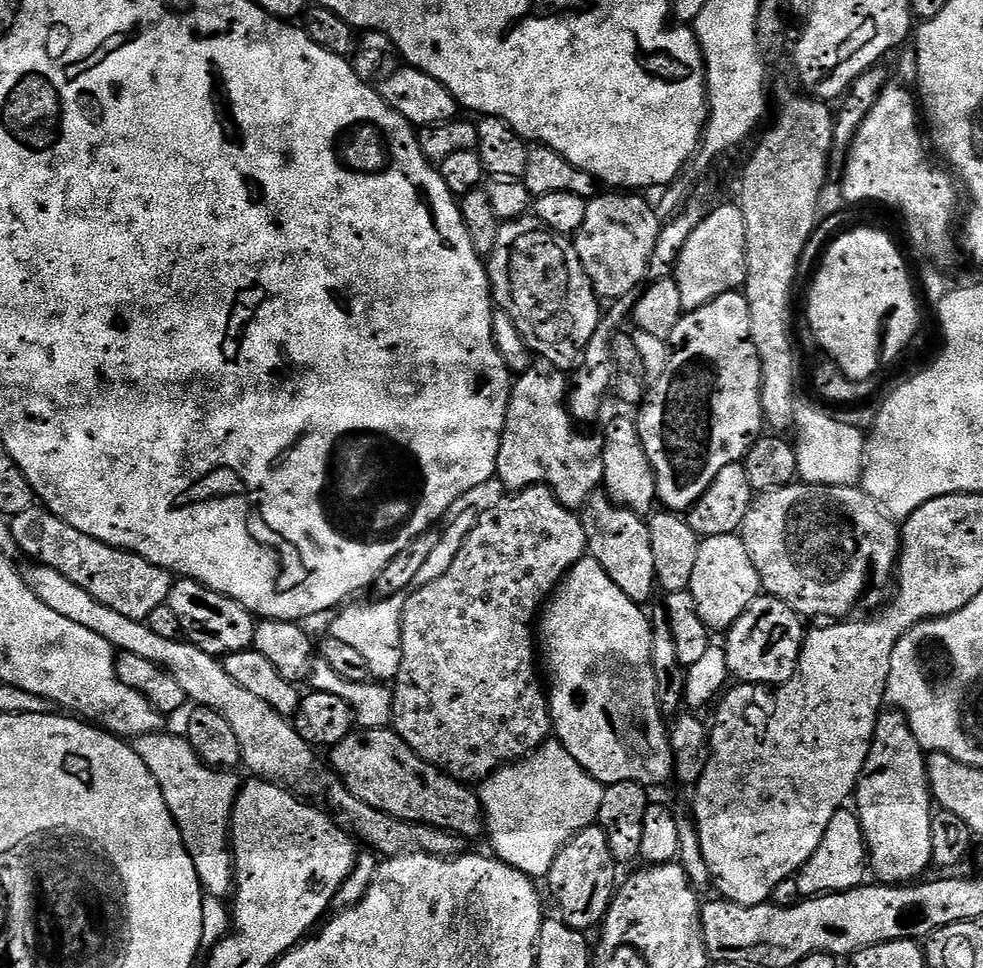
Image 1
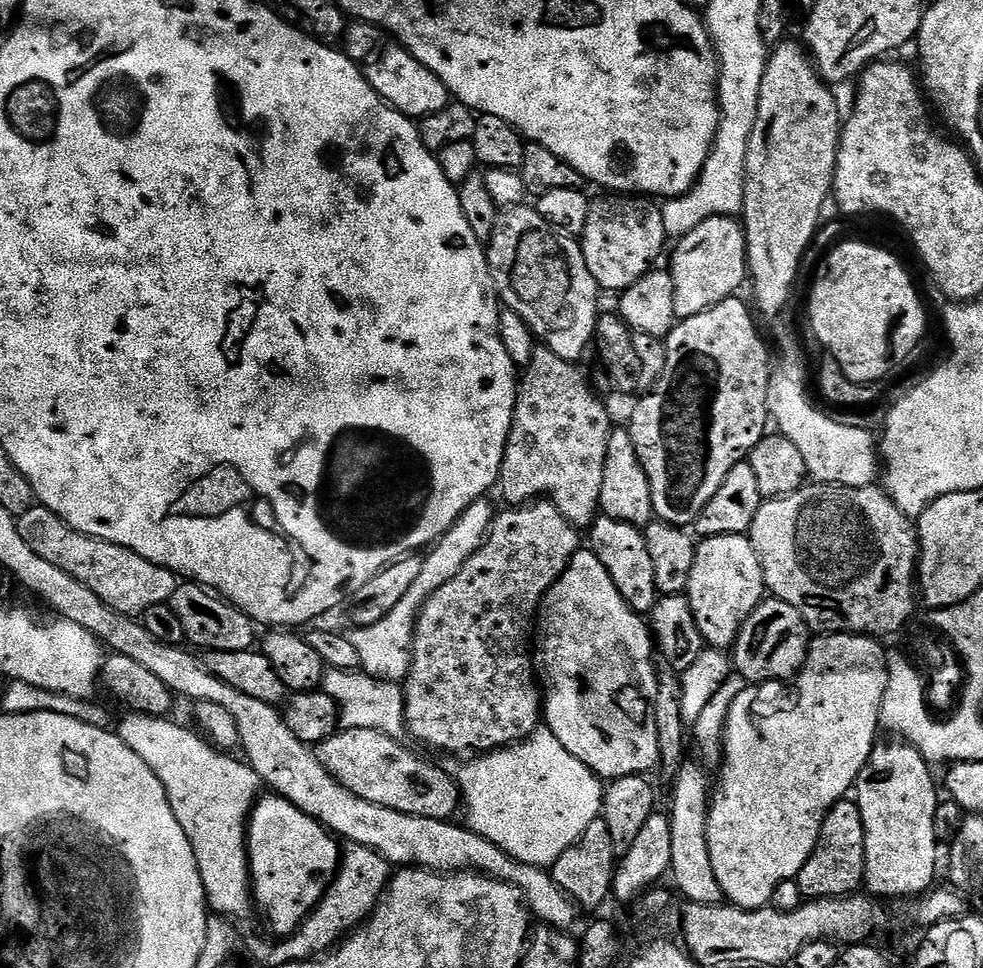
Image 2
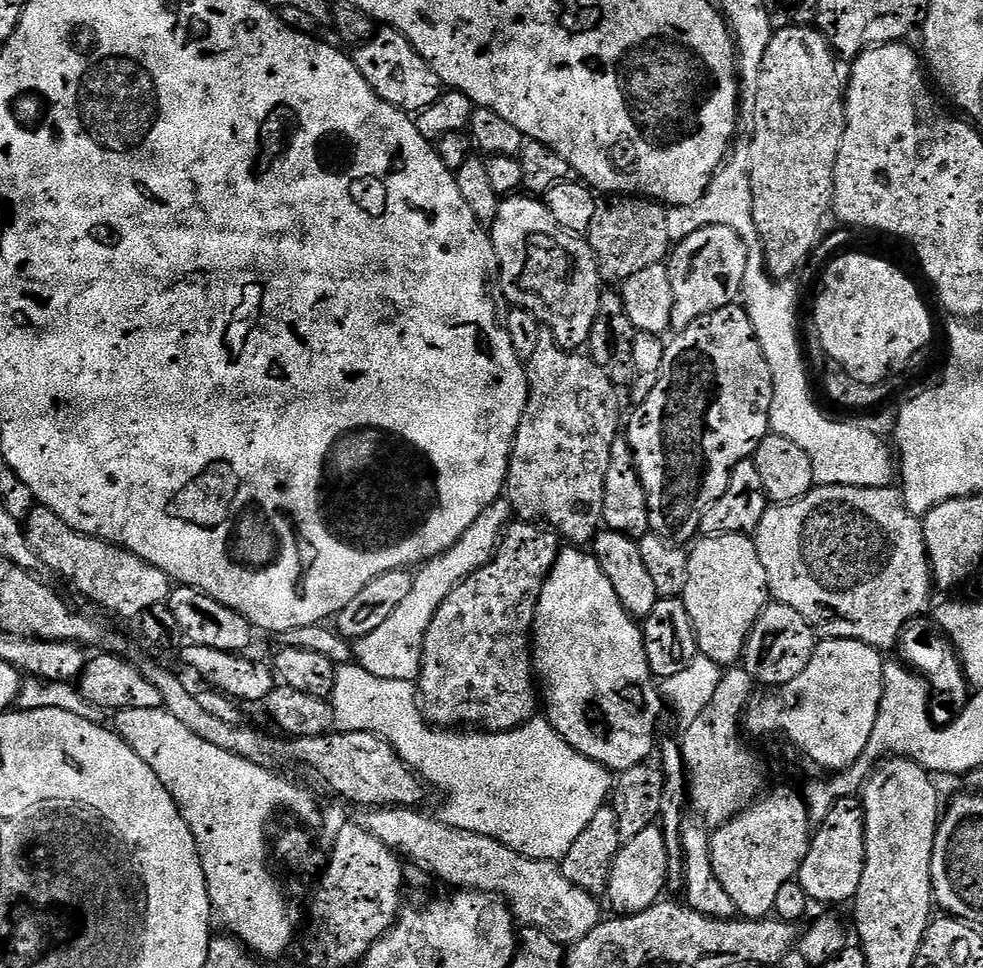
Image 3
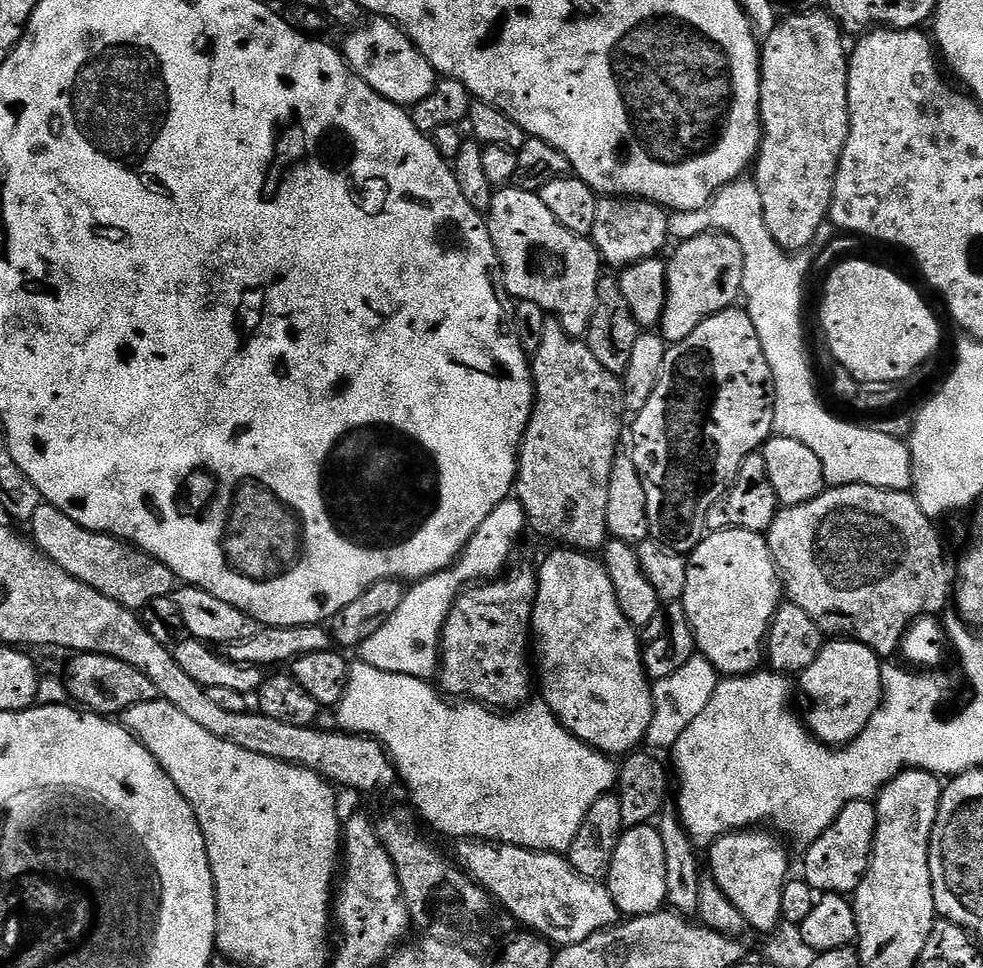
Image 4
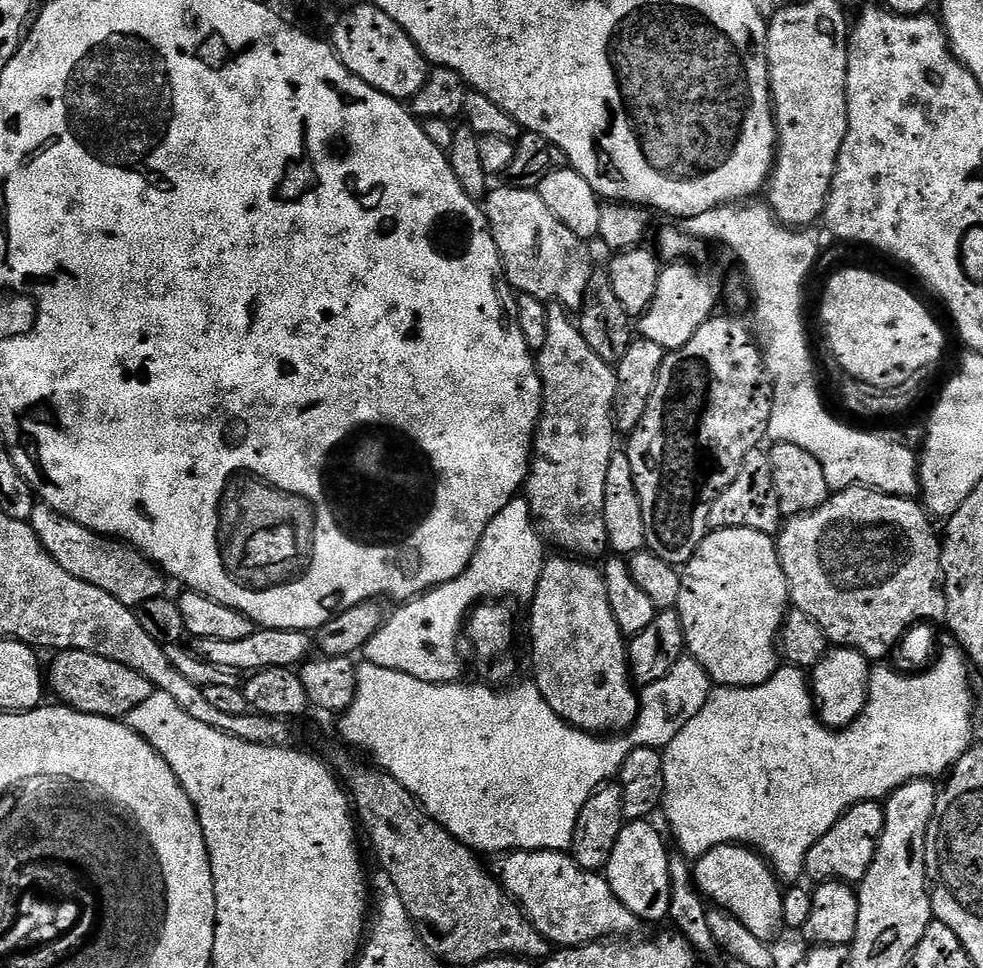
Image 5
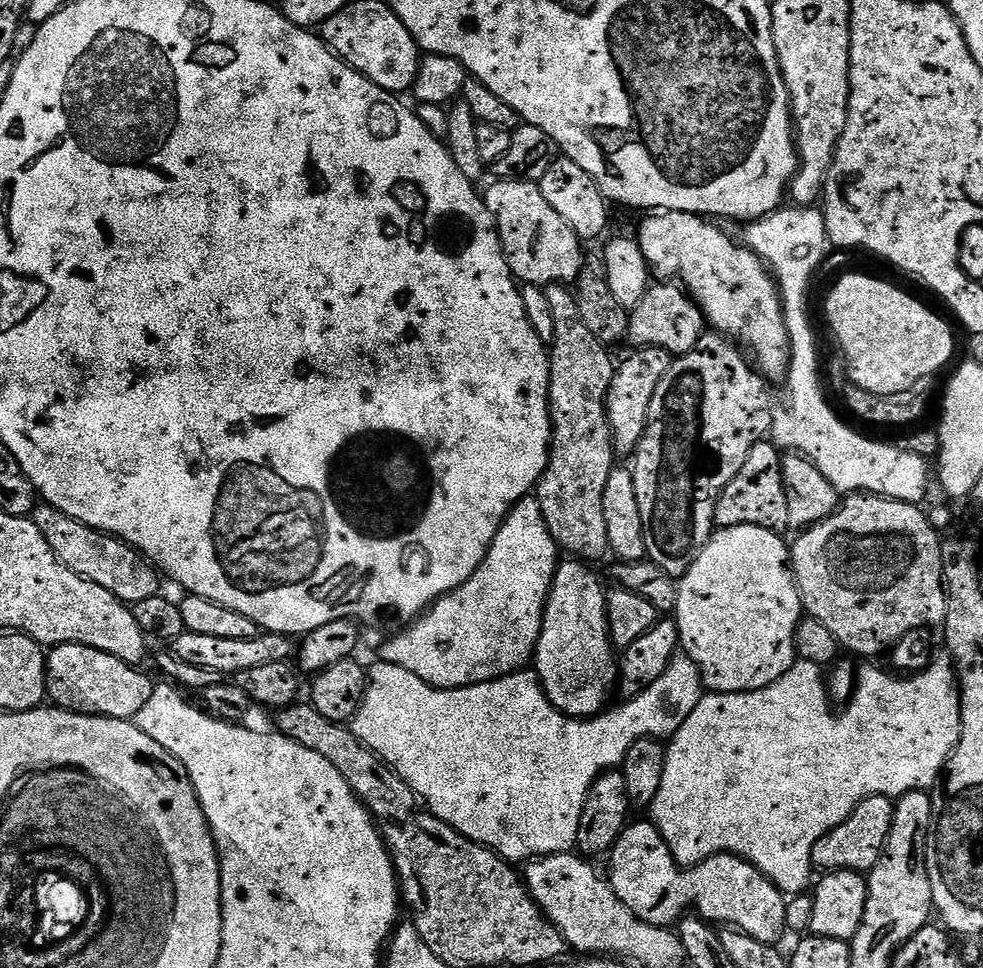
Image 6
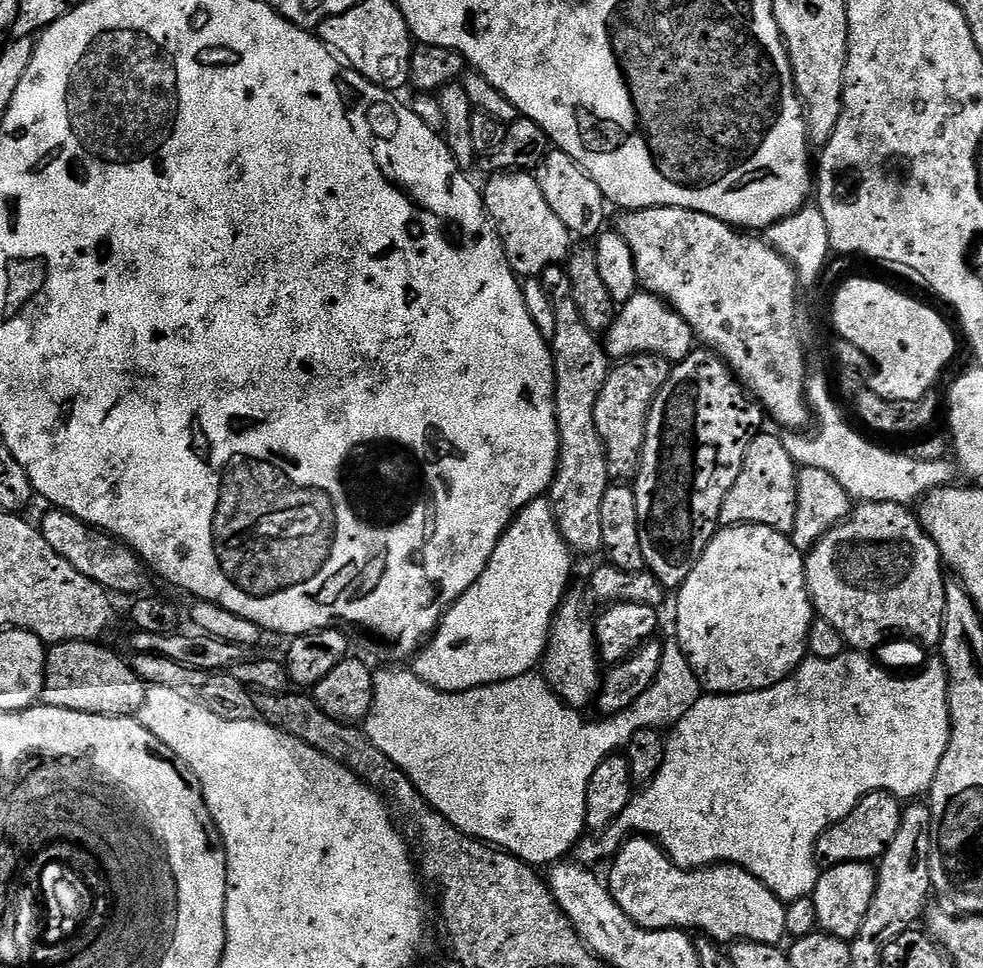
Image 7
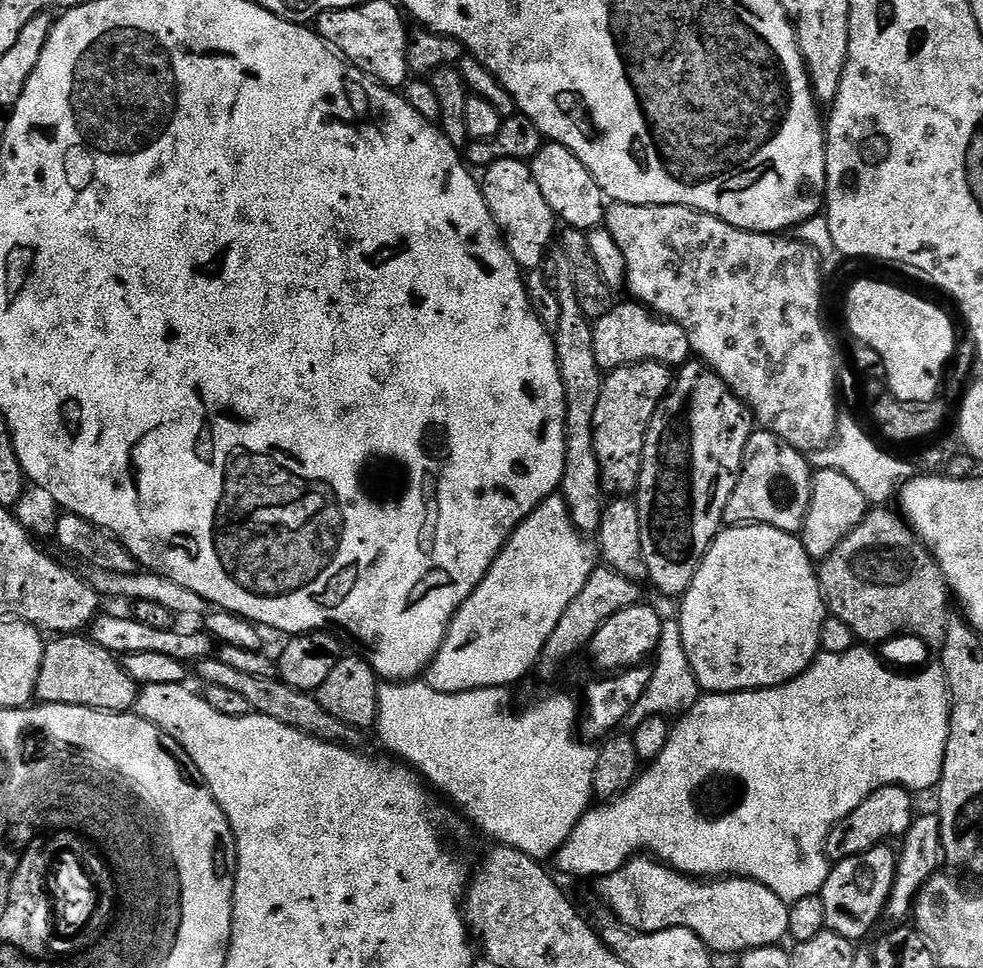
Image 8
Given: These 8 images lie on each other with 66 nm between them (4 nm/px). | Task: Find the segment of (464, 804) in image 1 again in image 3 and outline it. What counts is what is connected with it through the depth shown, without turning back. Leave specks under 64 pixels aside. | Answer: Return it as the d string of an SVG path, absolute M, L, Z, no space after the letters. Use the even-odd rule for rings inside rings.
M140 652L131 654L130 660L160 691L163 707L174 714L178 722L182 722L188 730L194 730L194 734L198 734L200 738L222 746L222 750L230 750L230 754L238 754L263 768L280 766L276 764L301 764L302 767L317 772L338 795L345 796L352 804L416 808L424 800L424 781L396 753L394 746L390 746L390 742L386 742L378 734L333 730L320 736L289 738L283 734L271 736L270 733L259 732L256 728L244 728L245 726L224 722L217 715L209 714L200 704L199 695L195 691L192 693L166 665L159 664Z

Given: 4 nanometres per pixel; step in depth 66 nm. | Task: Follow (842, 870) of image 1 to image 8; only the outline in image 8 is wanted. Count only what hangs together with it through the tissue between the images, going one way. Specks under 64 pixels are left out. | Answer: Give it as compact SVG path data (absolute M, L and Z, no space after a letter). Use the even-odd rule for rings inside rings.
M897 784L874 790L874 794L870 794L862 806L858 806L858 810L850 810L850 814L846 814L846 818L839 820L830 830L824 843L824 855L835 862L866 854L866 850L874 850L879 844L899 841L908 833L914 819L912 800L913 793Z

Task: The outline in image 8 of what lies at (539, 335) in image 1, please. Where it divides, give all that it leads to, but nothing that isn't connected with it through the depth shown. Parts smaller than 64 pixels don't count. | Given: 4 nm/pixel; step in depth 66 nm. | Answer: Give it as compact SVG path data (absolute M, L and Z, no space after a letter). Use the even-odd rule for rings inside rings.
M522 160L494 162L489 168L483 169L482 187L486 206L499 226L512 257L520 263L521 269L539 269L553 247L558 221L550 206L546 206L542 190L538 190L538 182L534 182L531 167Z

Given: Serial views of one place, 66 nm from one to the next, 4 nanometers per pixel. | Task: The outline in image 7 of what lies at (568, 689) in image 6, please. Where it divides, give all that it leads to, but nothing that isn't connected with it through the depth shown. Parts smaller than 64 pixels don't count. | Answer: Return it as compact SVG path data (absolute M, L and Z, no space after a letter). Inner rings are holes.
M569 591L556 611L556 619L552 622L552 635L548 637L548 649L544 652L542 675L554 690L559 700L570 708L584 710L600 695L602 679L602 657L596 646L596 625L594 612L588 609L590 600L583 591Z

